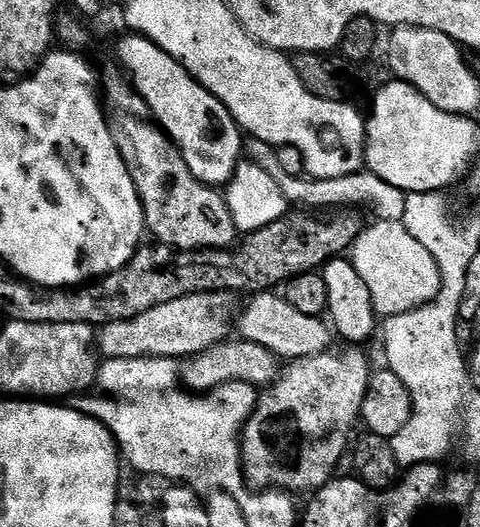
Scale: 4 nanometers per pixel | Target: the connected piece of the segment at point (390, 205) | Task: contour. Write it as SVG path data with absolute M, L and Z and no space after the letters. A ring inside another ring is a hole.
M256 141L250 142L250 144L250 147L249 144L247 147L248 158L261 166L274 179L289 205L300 205L305 209L355 207L364 209L370 216L373 214L373 217L380 221L401 222L407 196L406 192L395 189L395 185L387 185L387 181L383 181L374 171L362 169L356 171L354 175L335 177L334 179L315 179L288 175L283 173L283 169L279 169L279 161L275 161L275 150L270 144Z

